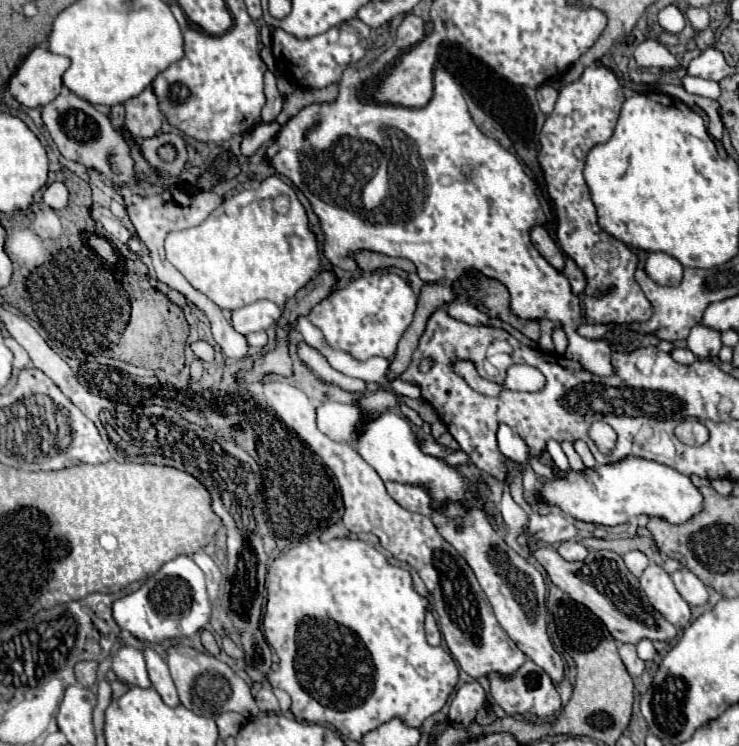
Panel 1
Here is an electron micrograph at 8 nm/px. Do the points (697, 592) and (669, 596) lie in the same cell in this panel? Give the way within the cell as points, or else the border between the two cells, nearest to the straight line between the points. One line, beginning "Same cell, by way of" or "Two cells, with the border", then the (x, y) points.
Two cells, with the border (670, 575), (677, 591), (681, 593), (683, 599), (694, 610)

